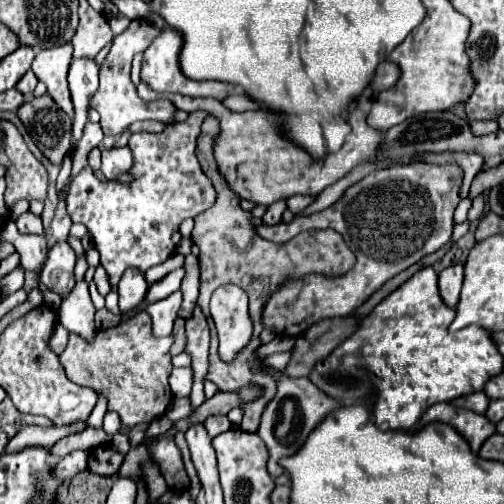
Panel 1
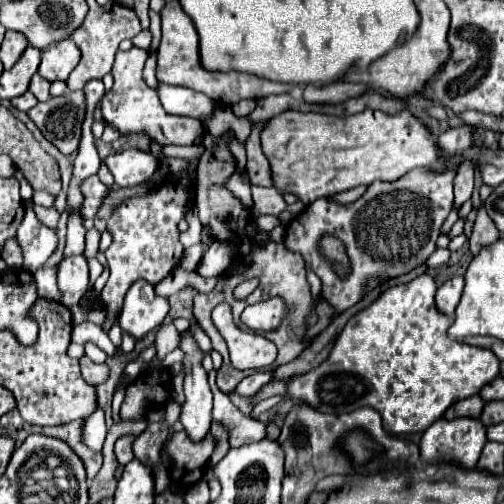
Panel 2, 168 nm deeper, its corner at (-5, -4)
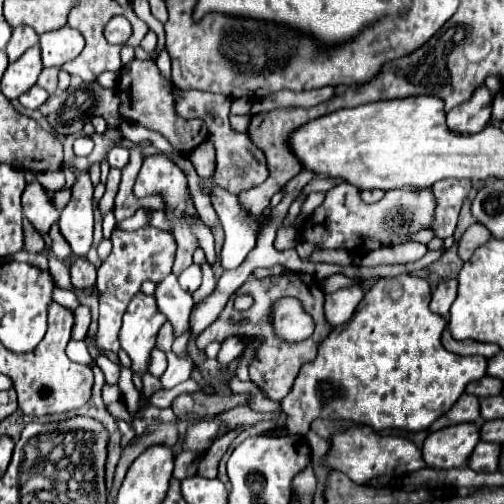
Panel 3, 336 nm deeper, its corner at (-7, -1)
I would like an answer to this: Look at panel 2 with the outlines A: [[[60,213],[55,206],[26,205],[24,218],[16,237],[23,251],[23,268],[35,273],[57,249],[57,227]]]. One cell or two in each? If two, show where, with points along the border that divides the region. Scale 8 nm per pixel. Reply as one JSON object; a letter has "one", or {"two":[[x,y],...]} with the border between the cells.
{"A":{"two":[[34,205],[36,217],[48,227],[54,229]]}}

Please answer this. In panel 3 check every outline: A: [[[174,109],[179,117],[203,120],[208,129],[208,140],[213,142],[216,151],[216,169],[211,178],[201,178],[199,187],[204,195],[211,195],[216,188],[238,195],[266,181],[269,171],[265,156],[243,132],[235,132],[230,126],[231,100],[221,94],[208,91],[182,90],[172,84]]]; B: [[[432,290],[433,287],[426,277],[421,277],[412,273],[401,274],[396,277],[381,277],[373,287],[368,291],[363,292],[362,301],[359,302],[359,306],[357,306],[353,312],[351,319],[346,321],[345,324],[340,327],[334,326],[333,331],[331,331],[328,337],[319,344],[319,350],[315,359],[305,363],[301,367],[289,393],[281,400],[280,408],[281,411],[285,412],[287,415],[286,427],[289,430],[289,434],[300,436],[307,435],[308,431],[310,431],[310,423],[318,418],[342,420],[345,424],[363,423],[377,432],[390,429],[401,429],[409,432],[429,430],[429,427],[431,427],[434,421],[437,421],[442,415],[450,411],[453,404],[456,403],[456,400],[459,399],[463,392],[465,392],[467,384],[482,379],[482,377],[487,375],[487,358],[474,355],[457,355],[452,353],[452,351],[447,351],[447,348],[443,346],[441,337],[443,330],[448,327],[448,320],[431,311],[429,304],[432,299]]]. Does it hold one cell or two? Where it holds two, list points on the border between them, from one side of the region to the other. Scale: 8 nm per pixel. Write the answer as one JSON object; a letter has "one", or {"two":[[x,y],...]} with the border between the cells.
{"A":"one","B":"one"}

